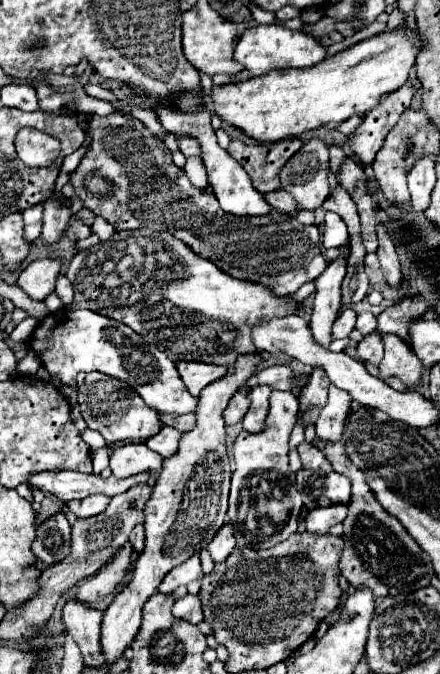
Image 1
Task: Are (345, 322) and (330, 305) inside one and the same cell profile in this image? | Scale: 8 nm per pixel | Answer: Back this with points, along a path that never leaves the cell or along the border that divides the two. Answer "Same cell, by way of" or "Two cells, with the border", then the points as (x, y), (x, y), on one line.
Two cells, with the border (333, 339), (332, 326), (334, 325), (336, 318), (338, 318), (338, 316), (340, 315), (340, 312), (342, 311), (342, 308), (344, 306)

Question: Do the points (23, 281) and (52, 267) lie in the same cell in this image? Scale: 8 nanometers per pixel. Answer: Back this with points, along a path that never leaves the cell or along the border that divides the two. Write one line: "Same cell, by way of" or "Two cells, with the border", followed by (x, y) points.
Same cell, by way of (38, 272)

